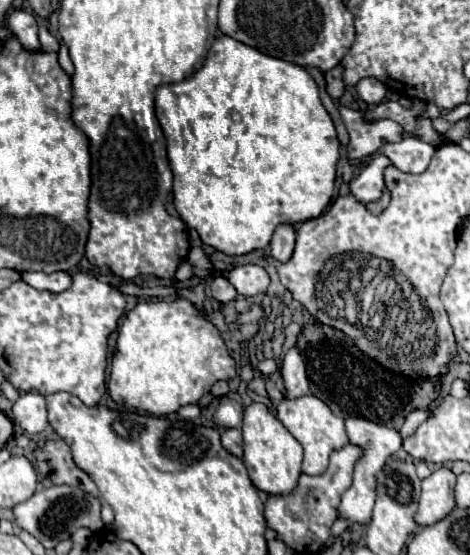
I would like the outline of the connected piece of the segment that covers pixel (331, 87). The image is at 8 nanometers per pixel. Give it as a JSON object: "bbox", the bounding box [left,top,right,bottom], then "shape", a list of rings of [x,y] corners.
{"bbox":[324,65,344,99],"shape":[[[342,65],[330,69],[324,73],[326,77],[326,89],[332,99],[338,99],[344,93],[344,81],[342,81]]]}

